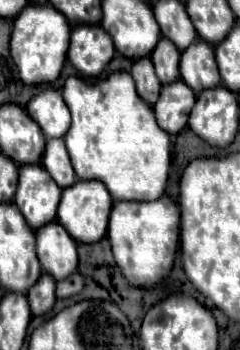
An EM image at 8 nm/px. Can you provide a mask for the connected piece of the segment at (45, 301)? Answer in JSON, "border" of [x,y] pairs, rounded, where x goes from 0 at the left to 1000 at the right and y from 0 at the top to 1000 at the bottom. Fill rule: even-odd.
{"border":[[[179,780],[171,803],[154,803],[154,814],[138,814],[138,826],[121,826],[113,854],[121,854],[129,900],[196,894],[229,866],[229,803],[221,803],[221,791],[204,791],[204,780]]]}

